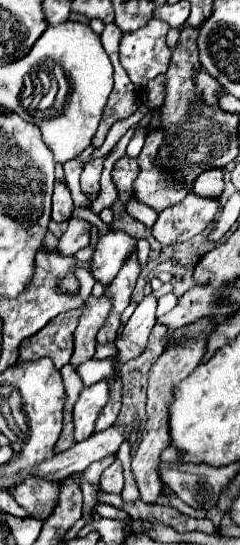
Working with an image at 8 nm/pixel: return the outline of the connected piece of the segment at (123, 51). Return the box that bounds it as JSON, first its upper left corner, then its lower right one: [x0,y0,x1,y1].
[120,19,170,91]

